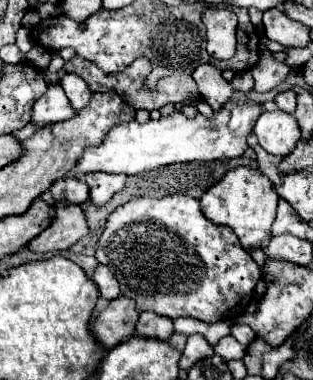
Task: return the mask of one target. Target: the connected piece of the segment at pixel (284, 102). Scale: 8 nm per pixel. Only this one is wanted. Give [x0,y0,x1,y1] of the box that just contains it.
[274,90,296,114]

